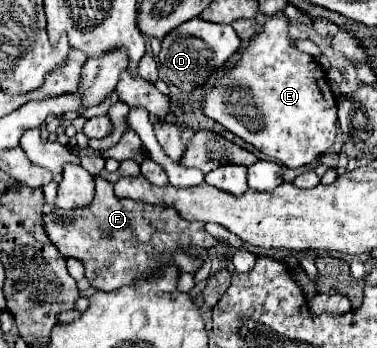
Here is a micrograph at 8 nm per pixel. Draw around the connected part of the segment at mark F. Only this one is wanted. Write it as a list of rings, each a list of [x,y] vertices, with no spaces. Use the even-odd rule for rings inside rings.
[[[95,177],[95,199],[87,209],[79,209],[79,211],[63,211],[59,209],[57,213],[49,213],[43,217],[45,223],[45,233],[49,235],[49,239],[57,245],[59,253],[63,257],[75,257],[83,263],[85,267],[85,277],[89,279],[89,283],[101,291],[113,291],[119,289],[123,285],[133,285],[139,279],[145,277],[155,277],[161,275],[161,271],[165,271],[165,267],[173,267],[173,253],[175,251],[183,251],[185,255],[193,257],[199,263],[205,263],[205,257],[197,257],[191,255],[191,247],[199,247],[199,249],[207,249],[211,251],[221,263],[231,259],[231,247],[227,243],[217,241],[215,237],[211,237],[201,223],[197,221],[185,221],[183,217],[179,217],[179,213],[173,207],[167,205],[149,205],[143,201],[133,201],[133,199],[119,199],[113,193],[113,185],[101,177]]]

